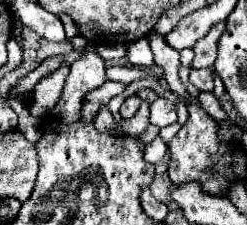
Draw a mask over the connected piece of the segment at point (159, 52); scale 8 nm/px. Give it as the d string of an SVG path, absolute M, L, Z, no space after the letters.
M156 31L148 37L148 41L150 41L150 49L152 49L152 53L154 53L154 63L158 63L158 65L164 69L164 77L166 77L170 89L172 89L176 95L188 99L190 95L186 93L186 89L184 89L184 85L180 83L180 77L178 77L180 53L174 51L174 49L166 43L164 35L160 35L160 33L156 33Z

